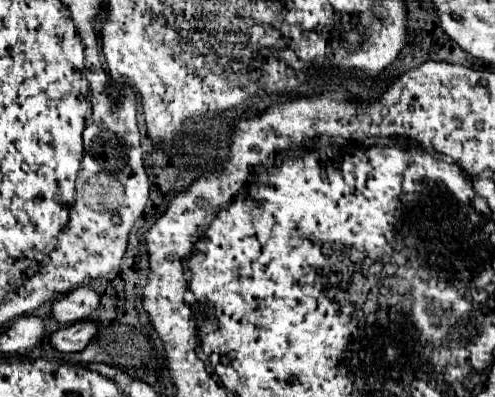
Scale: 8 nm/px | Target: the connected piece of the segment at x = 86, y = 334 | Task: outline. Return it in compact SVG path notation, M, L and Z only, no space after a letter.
M83 320L49 334L49 342L59 352L81 352L95 336L95 332L97 332L97 324Z

